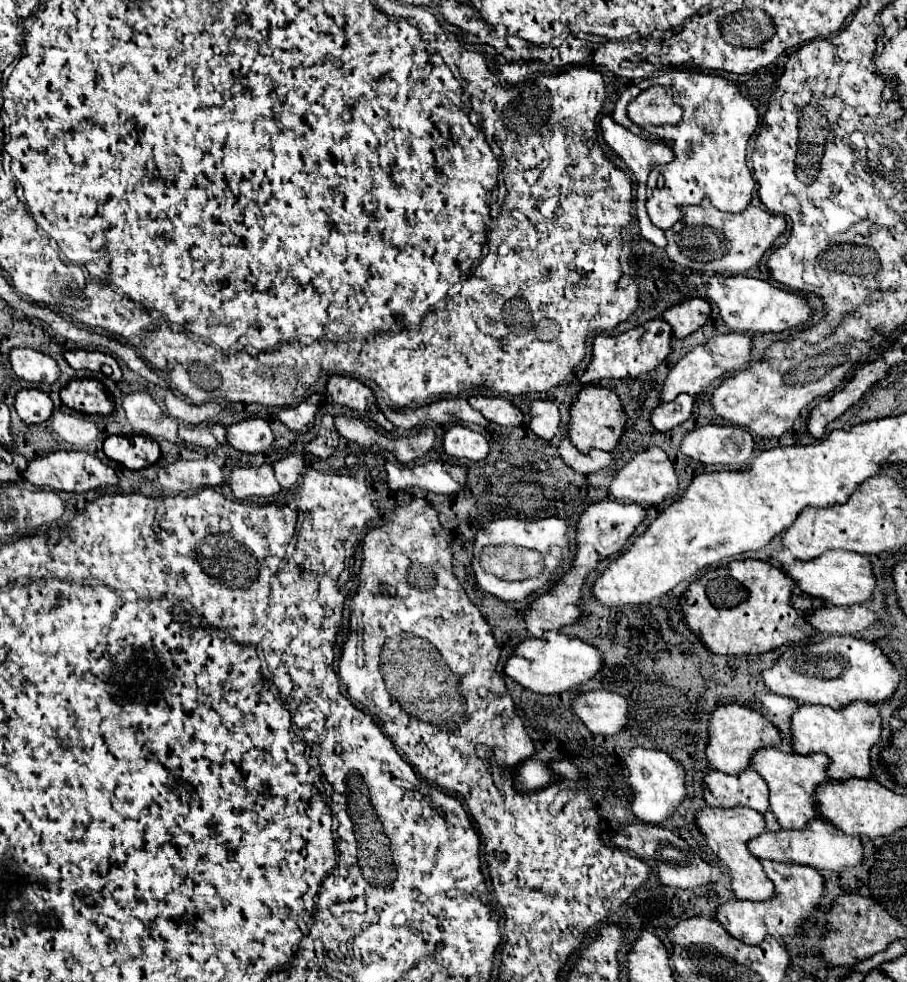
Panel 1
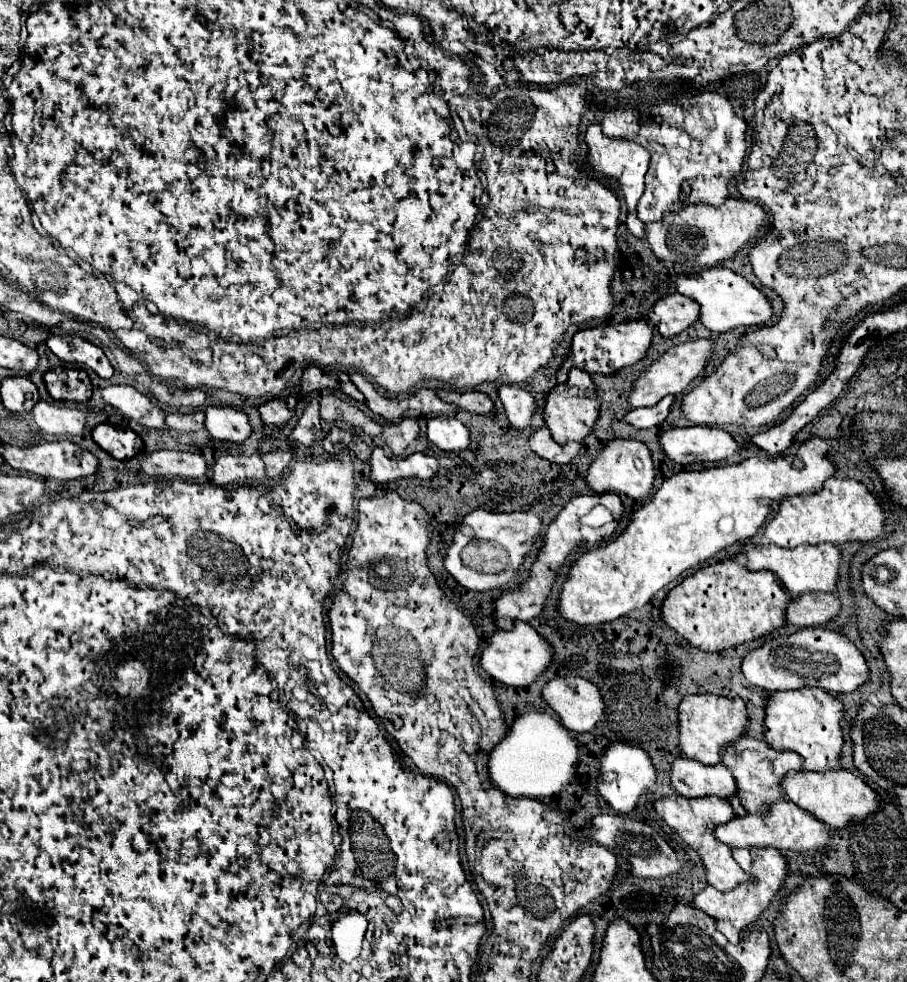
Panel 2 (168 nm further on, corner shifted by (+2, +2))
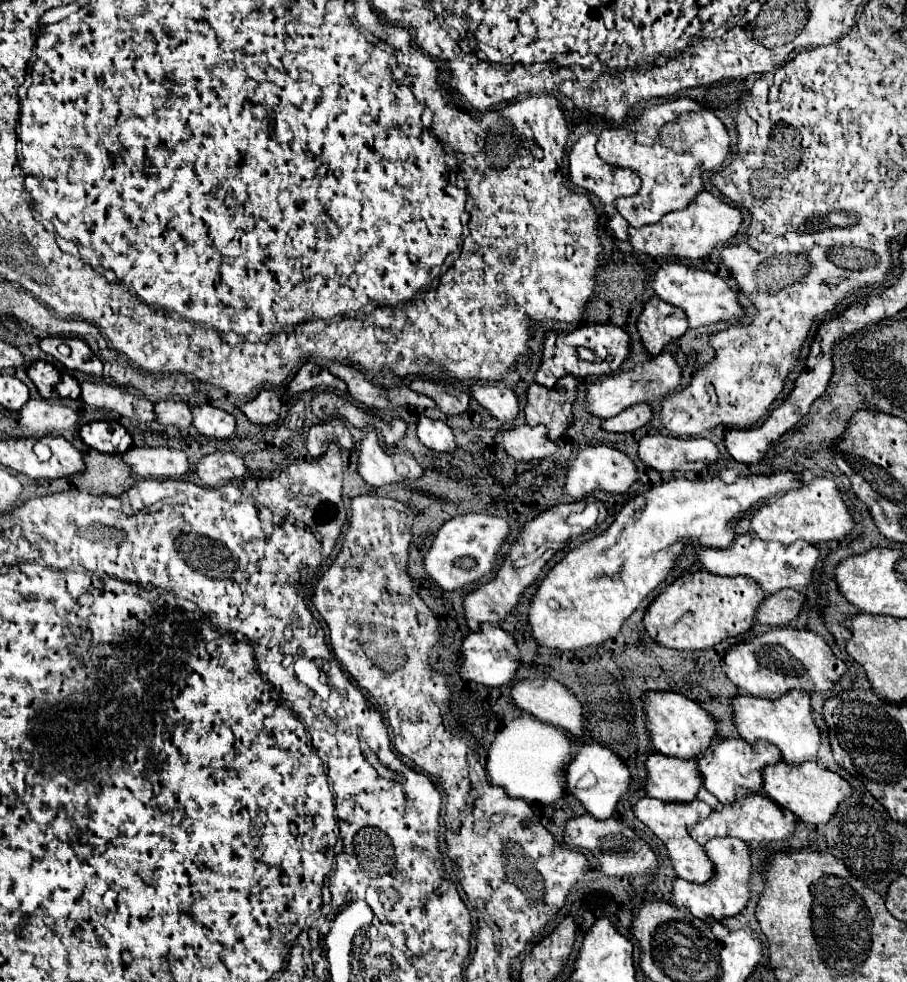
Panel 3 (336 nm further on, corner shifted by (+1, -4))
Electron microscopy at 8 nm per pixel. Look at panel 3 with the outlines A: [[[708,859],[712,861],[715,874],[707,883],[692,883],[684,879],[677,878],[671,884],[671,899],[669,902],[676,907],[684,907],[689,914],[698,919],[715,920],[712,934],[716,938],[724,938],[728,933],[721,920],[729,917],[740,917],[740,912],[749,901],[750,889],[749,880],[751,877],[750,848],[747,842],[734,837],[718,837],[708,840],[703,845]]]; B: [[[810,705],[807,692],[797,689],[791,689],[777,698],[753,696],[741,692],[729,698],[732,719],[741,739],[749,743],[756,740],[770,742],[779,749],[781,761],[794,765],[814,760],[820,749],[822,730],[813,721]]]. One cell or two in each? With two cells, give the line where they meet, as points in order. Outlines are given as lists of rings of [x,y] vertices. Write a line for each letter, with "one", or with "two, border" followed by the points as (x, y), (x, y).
A: one
B: one

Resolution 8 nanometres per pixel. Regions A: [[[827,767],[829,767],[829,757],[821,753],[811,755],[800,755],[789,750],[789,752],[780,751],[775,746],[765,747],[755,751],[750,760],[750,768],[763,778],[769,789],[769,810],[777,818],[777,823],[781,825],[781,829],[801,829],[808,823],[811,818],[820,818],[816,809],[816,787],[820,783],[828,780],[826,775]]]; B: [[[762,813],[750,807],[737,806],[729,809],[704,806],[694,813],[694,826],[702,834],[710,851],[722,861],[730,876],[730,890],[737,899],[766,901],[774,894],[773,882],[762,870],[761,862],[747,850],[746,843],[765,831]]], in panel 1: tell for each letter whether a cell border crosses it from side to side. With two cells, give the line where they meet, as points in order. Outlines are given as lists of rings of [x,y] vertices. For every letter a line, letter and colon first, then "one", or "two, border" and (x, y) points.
A: one
B: one

